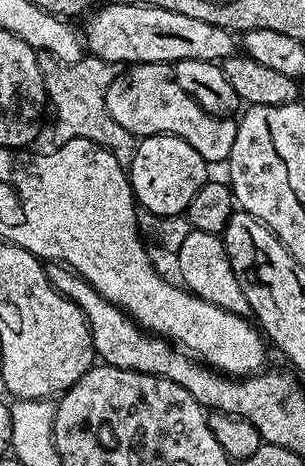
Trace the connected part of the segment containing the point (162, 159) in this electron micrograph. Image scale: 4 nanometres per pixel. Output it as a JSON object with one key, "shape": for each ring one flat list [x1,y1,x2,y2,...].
{"shape":[[146,136,137,143,134,158,126,165,128,179,132,182,132,195,143,211,159,216,184,216,194,194,210,179,208,161,177,136]]}

